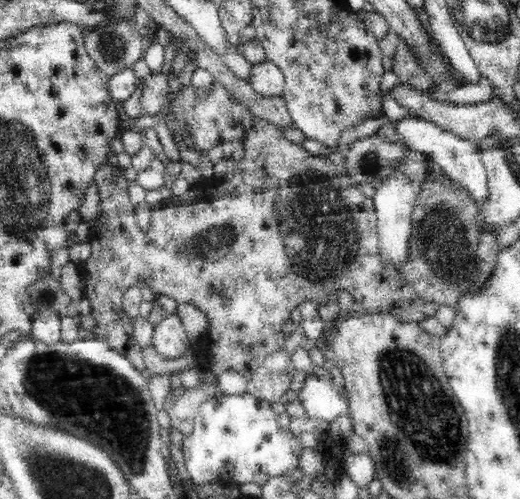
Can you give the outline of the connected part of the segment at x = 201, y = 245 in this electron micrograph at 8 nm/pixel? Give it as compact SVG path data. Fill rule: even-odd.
M255 119L250 130L245 132L243 138L243 149L245 154L241 160L236 162L236 167L228 174L224 180L222 178L212 177L209 179L199 178L197 183L191 187L185 194L179 196L172 195L168 199L161 200L151 210L151 228L141 230L136 223L134 205L129 200L127 187L131 184L125 180L119 166L103 164L95 173L94 184L98 187L100 194L100 206L98 208L97 219L92 223L92 230L89 236L89 242L92 244L91 255L83 262L78 264L79 273L83 279L84 297L90 302L91 316L96 320L96 328L92 336L96 340L103 340L111 350L125 356L133 367L139 371L146 368L142 348L136 344L134 329L132 328L132 319L125 315L123 310L122 298L124 292L136 284L138 278L144 280L152 292L159 292L165 296L174 298L178 303L191 303L205 313L209 320L209 333L205 340L201 340L195 348L194 359L196 364L201 366L205 371L212 372L218 377L225 370L235 370L235 372L245 375L247 381L253 377L253 372L267 359L269 354L284 350L286 337L282 332L285 322L290 320L291 311L294 308L313 300L319 305L326 302L328 296L337 292L337 290L347 290L354 300L358 300L369 314L393 314L398 316L402 322L419 322L426 318L423 305L425 302L417 296L413 288L406 284L402 273L399 273L395 267L385 265L379 253L379 241L377 241L377 211L375 210L374 200L363 194L361 186L351 178L323 178L317 166L321 166L322 155L312 155L307 152L301 144L295 144L283 136L281 128L265 121L264 119Z

